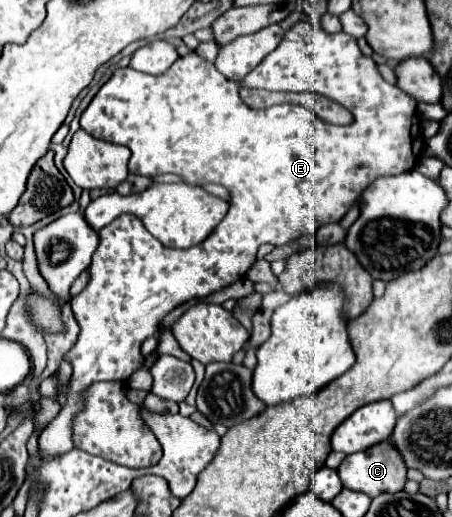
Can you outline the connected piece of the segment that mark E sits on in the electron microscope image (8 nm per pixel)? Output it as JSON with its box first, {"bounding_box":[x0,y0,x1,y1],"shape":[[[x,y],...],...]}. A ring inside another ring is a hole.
{"bounding_box":[39,17,421,461],"shape":[[[311,17],[311,21],[301,21],[297,23],[295,27],[289,29],[289,33],[285,33],[285,39],[281,41],[281,45],[271,51],[243,81],[231,81],[231,79],[225,79],[213,63],[207,63],[205,59],[201,59],[197,53],[191,53],[187,57],[179,57],[173,67],[163,73],[163,75],[147,75],[147,73],[141,73],[141,71],[135,71],[131,67],[125,67],[125,69],[117,69],[113,73],[113,77],[99,89],[99,93],[93,97],[93,101],[89,103],[89,107],[83,111],[81,115],[81,127],[97,137],[97,139],[103,139],[103,141],[109,141],[109,143],[119,143],[119,145],[125,145],[131,149],[131,169],[139,169],[141,175],[149,175],[149,177],[155,177],[155,175],[161,175],[161,173],[177,173],[181,177],[185,177],[187,183],[191,185],[201,186],[203,184],[215,183],[223,185],[227,191],[229,191],[229,211],[225,215],[225,219],[217,225],[217,229],[199,245],[191,247],[191,249],[169,249],[165,245],[161,245],[153,235],[149,235],[149,231],[145,227],[105,227],[99,231],[99,247],[95,251],[95,257],[93,257],[93,263],[91,263],[91,279],[87,283],[87,287],[75,295],[71,299],[71,309],[73,309],[73,315],[81,327],[81,333],[79,333],[79,339],[77,343],[73,345],[73,349],[65,355],[65,359],[71,361],[73,365],[73,381],[71,381],[71,393],[69,393],[69,399],[67,399],[67,405],[61,409],[61,413],[51,421],[51,425],[39,435],[39,449],[41,449],[41,457],[45,461],[51,461],[51,459],[57,459],[57,455],[63,455],[67,451],[73,449],[73,441],[71,441],[71,421],[75,417],[75,413],[83,407],[81,403],[81,397],[77,393],[81,393],[87,385],[91,385],[93,381],[113,381],[113,379],[129,379],[129,375],[141,367],[143,363],[143,355],[139,351],[141,343],[151,337],[151,335],[157,335],[159,333],[159,323],[161,319],[173,311],[177,305],[193,299],[193,297],[207,297],[227,285],[231,285],[233,281],[237,281],[239,277],[243,277],[247,273],[247,269],[255,263],[255,257],[257,257],[257,249],[261,243],[273,243],[273,245],[285,245],[289,243],[291,239],[299,237],[299,235],[315,235],[317,229],[325,223],[331,223],[331,221],[341,221],[343,215],[349,211],[349,207],[353,205],[353,201],[363,193],[363,189],[373,183],[377,177],[385,177],[385,175],[399,175],[399,173],[405,173],[409,169],[415,167],[415,161],[419,159],[421,155],[421,125],[419,125],[419,115],[417,115],[417,101],[407,95],[405,91],[401,91],[399,87],[395,85],[389,85],[379,69],[377,69],[377,63],[371,59],[371,57],[365,57],[359,47],[357,47],[357,39],[353,39],[351,35],[347,33],[335,33],[335,35],[329,35],[321,29],[321,23],[319,23],[319,17]],[[241,87],[247,87],[247,89],[267,89],[267,91],[312,91],[327,97],[332,101],[341,103],[343,107],[347,107],[355,121],[351,125],[331,125],[331,123],[325,123],[323,119],[319,119],[311,109],[305,109],[305,107],[299,107],[299,105],[273,105],[269,109],[251,109],[249,105],[243,103],[243,99],[239,97],[239,91]]]}

